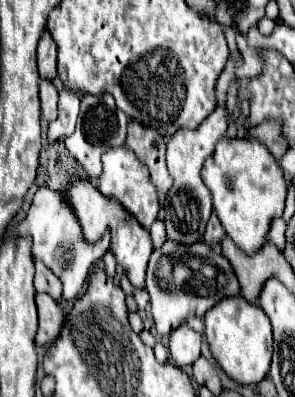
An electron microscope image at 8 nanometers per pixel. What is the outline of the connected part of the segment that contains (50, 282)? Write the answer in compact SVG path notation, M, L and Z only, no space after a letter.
M34 261L34 265L36 265L36 275L34 275L36 291L48 293L52 299L60 299L60 293L62 293L60 279L42 261Z

